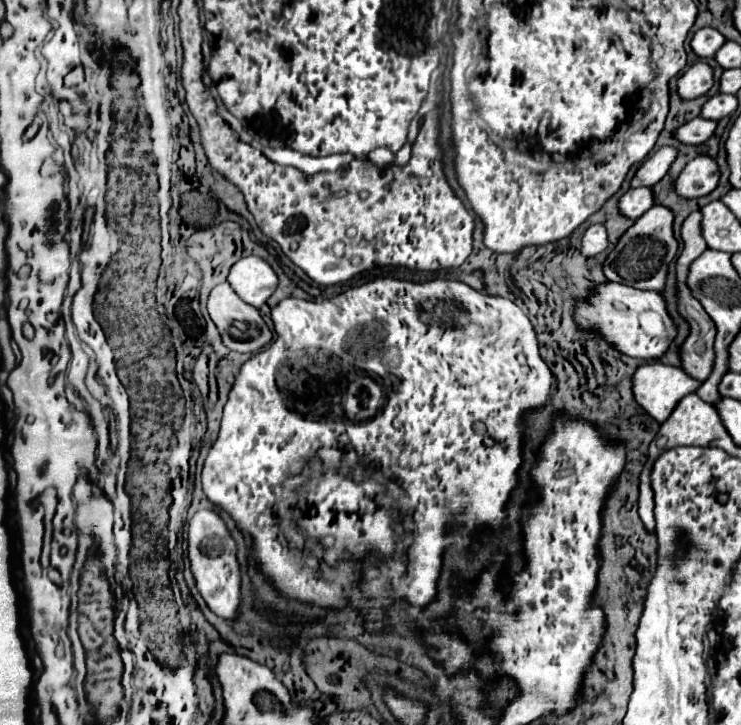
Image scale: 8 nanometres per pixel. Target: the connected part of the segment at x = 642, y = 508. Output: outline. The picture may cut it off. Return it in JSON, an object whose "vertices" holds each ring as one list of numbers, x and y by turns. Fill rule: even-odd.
{"vertices":[[647,482,639,484,639,516,649,532,655,532,655,518,653,518,653,490]]}

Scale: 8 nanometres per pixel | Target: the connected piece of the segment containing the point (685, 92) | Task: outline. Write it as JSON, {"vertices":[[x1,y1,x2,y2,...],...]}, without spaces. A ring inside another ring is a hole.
{"vertices":[[705,62,693,64,677,80,677,94,681,100,693,100,703,96,713,86,713,70]]}

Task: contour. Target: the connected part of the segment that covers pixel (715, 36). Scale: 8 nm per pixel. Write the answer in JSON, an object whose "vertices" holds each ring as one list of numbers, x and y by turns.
{"vertices":[[701,28,691,38,691,50,699,58,711,58,725,44,725,36,715,28]]}

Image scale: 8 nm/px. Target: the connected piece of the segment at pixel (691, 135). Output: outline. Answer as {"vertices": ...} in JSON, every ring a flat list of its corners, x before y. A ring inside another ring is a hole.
{"vertices":[[693,118,693,120,685,122,685,124,681,124,679,128,675,128,673,138,677,142,681,142,681,144,697,146,697,144,703,144,707,138,711,138,715,128,717,128,717,122,713,122,713,120]]}

